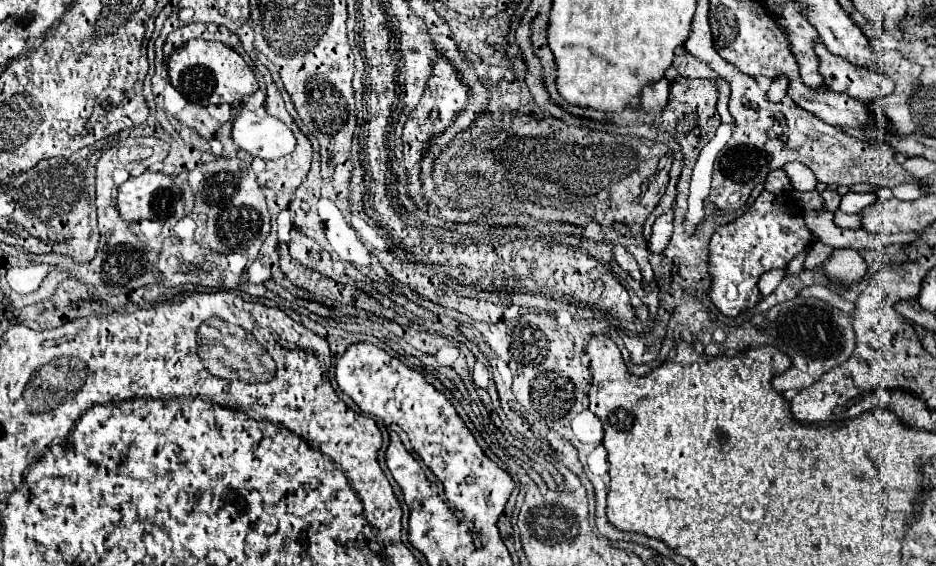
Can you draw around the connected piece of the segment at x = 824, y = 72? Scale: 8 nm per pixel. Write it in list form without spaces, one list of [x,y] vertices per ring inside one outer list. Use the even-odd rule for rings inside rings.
[[[817,39],[813,49],[821,61],[821,77],[825,77],[827,89],[835,93],[847,93],[849,97],[865,103],[889,95],[895,87],[895,83],[885,73],[857,69],[855,65],[849,65],[849,61],[843,61],[839,55],[833,55],[821,39]]]

